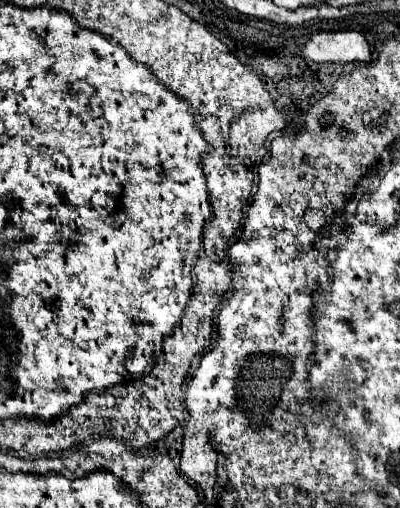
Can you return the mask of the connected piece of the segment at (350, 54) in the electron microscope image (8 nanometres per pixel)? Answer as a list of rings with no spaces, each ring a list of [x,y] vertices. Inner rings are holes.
[[[318,32],[300,52],[314,62],[370,62],[370,44],[362,32]]]

